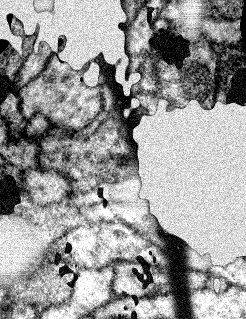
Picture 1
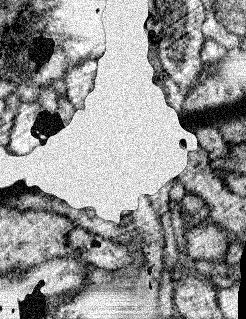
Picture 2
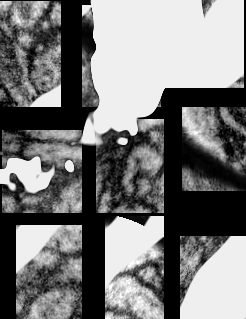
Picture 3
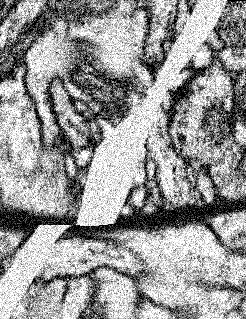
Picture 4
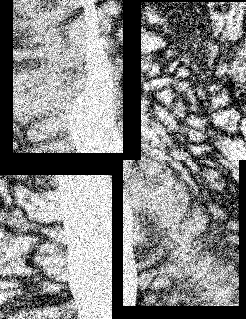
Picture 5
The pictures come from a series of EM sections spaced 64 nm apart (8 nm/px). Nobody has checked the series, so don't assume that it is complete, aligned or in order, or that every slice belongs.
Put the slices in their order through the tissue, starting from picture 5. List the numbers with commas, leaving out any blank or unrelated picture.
5, 2, 3, 4, 1

